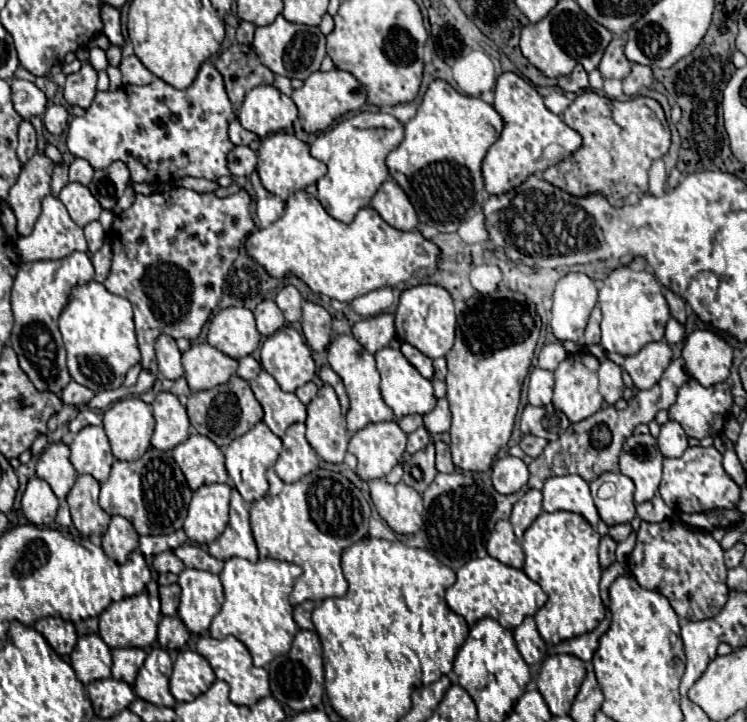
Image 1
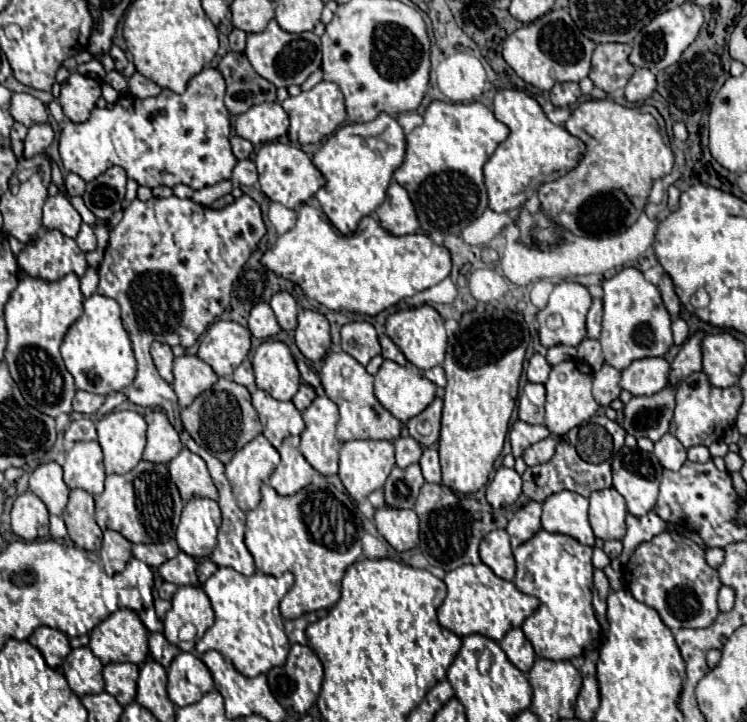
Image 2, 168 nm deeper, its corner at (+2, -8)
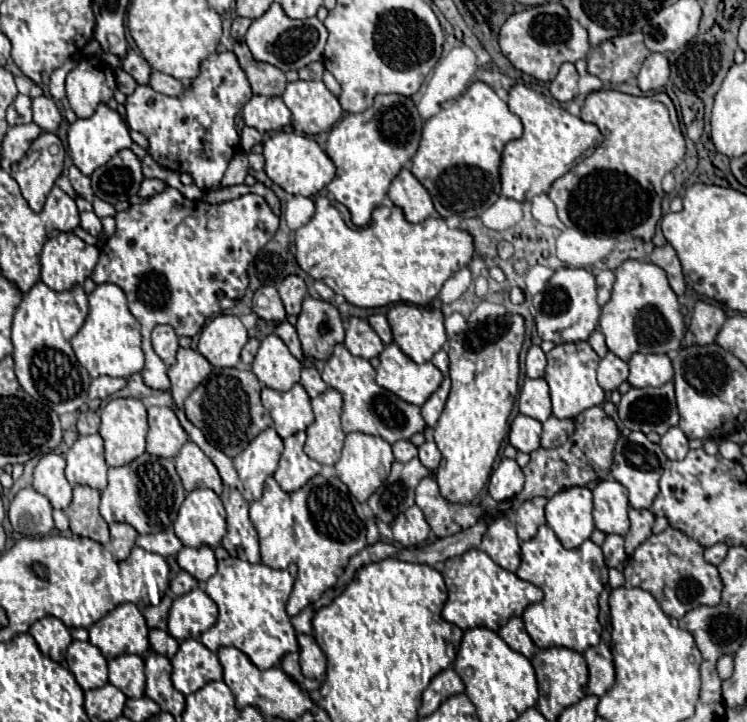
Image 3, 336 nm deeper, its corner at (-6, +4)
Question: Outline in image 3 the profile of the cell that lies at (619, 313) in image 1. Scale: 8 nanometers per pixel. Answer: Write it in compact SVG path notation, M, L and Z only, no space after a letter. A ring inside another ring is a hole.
M627 260L623 262L617 270L615 270L615 286L613 286L613 294L611 300L601 308L601 332L605 334L607 340L607 348L621 356L621 360L629 360L635 352L641 354L669 354L681 348L681 340L683 340L683 314L679 312L679 302L675 292L669 288L667 276L661 268L657 268L651 262L639 262L639 260Z

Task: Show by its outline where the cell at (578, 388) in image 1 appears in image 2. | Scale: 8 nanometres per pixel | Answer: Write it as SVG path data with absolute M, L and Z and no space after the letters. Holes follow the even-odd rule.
M565 360L557 366L553 366L549 380L545 382L547 388L547 402L545 402L545 426L549 426L549 430L555 436L563 436L567 434L571 428L579 426L581 422L593 418L599 410L599 404L595 402L593 394L591 394L591 378L593 378L593 370L585 360Z

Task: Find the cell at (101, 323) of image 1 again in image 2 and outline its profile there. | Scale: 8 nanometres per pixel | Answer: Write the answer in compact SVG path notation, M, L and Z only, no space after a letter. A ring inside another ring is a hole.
M93 294L91 298L83 300L83 314L67 330L61 344L61 356L79 390L107 396L127 388L135 378L135 356L129 334L121 322L119 304L101 294Z

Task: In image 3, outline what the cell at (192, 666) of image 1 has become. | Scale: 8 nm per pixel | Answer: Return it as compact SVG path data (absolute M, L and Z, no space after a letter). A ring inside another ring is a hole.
M183 640L177 656L171 660L171 682L181 694L191 694L203 688L207 682L223 680L223 668L217 654L207 650L199 640Z

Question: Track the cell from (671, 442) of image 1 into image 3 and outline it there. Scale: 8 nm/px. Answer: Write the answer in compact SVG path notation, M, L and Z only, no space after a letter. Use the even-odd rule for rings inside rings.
M673 426L669 428L667 434L661 436L661 442L659 442L661 450L665 452L665 456L669 460L683 460L689 452L689 446L687 446L687 436L681 432L681 428Z

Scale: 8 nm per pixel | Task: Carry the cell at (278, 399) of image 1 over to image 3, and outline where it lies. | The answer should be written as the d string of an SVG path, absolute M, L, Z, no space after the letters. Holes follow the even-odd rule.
M295 384L289 392L263 388L261 400L263 400L263 406L271 412L275 430L281 438L307 430L307 426L313 422L309 396L301 384Z

